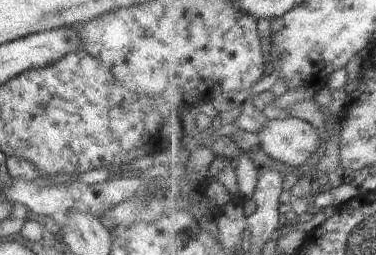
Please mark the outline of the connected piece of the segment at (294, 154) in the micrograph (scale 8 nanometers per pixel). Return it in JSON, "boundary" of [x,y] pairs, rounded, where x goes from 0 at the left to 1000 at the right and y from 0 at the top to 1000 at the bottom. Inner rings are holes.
{"boundary":[[[803,463],[713,471],[686,518],[699,592],[755,647],[801,655],[851,592],[854,522]]]}

